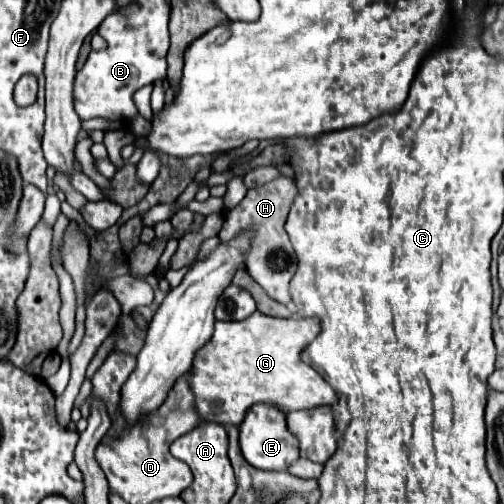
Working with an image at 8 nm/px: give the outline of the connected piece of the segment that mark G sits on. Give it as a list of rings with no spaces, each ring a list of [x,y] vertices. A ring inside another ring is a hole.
[[[259,311],[243,321],[217,321],[213,337],[197,351],[189,377],[201,419],[239,425],[255,403],[275,403],[285,413],[335,405],[335,389],[313,367],[301,361],[301,353],[319,331],[317,317],[279,319]]]

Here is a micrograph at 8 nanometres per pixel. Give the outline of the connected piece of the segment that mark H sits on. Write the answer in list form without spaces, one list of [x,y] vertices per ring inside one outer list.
[[[279,177],[271,183],[265,183],[263,187],[255,187],[251,191],[247,191],[243,201],[235,209],[225,213],[223,229],[219,233],[219,239],[227,241],[227,239],[233,239],[243,229],[255,229],[253,247],[251,247],[251,253],[247,255],[245,267],[251,273],[251,277],[269,293],[269,297],[273,297],[285,305],[289,305],[289,301],[291,301],[289,281],[295,275],[297,257],[295,257],[295,251],[291,247],[291,241],[289,241],[283,225],[285,225],[285,219],[287,219],[287,213],[289,213],[289,207],[293,203],[295,195],[297,195],[297,187],[289,177]]]

